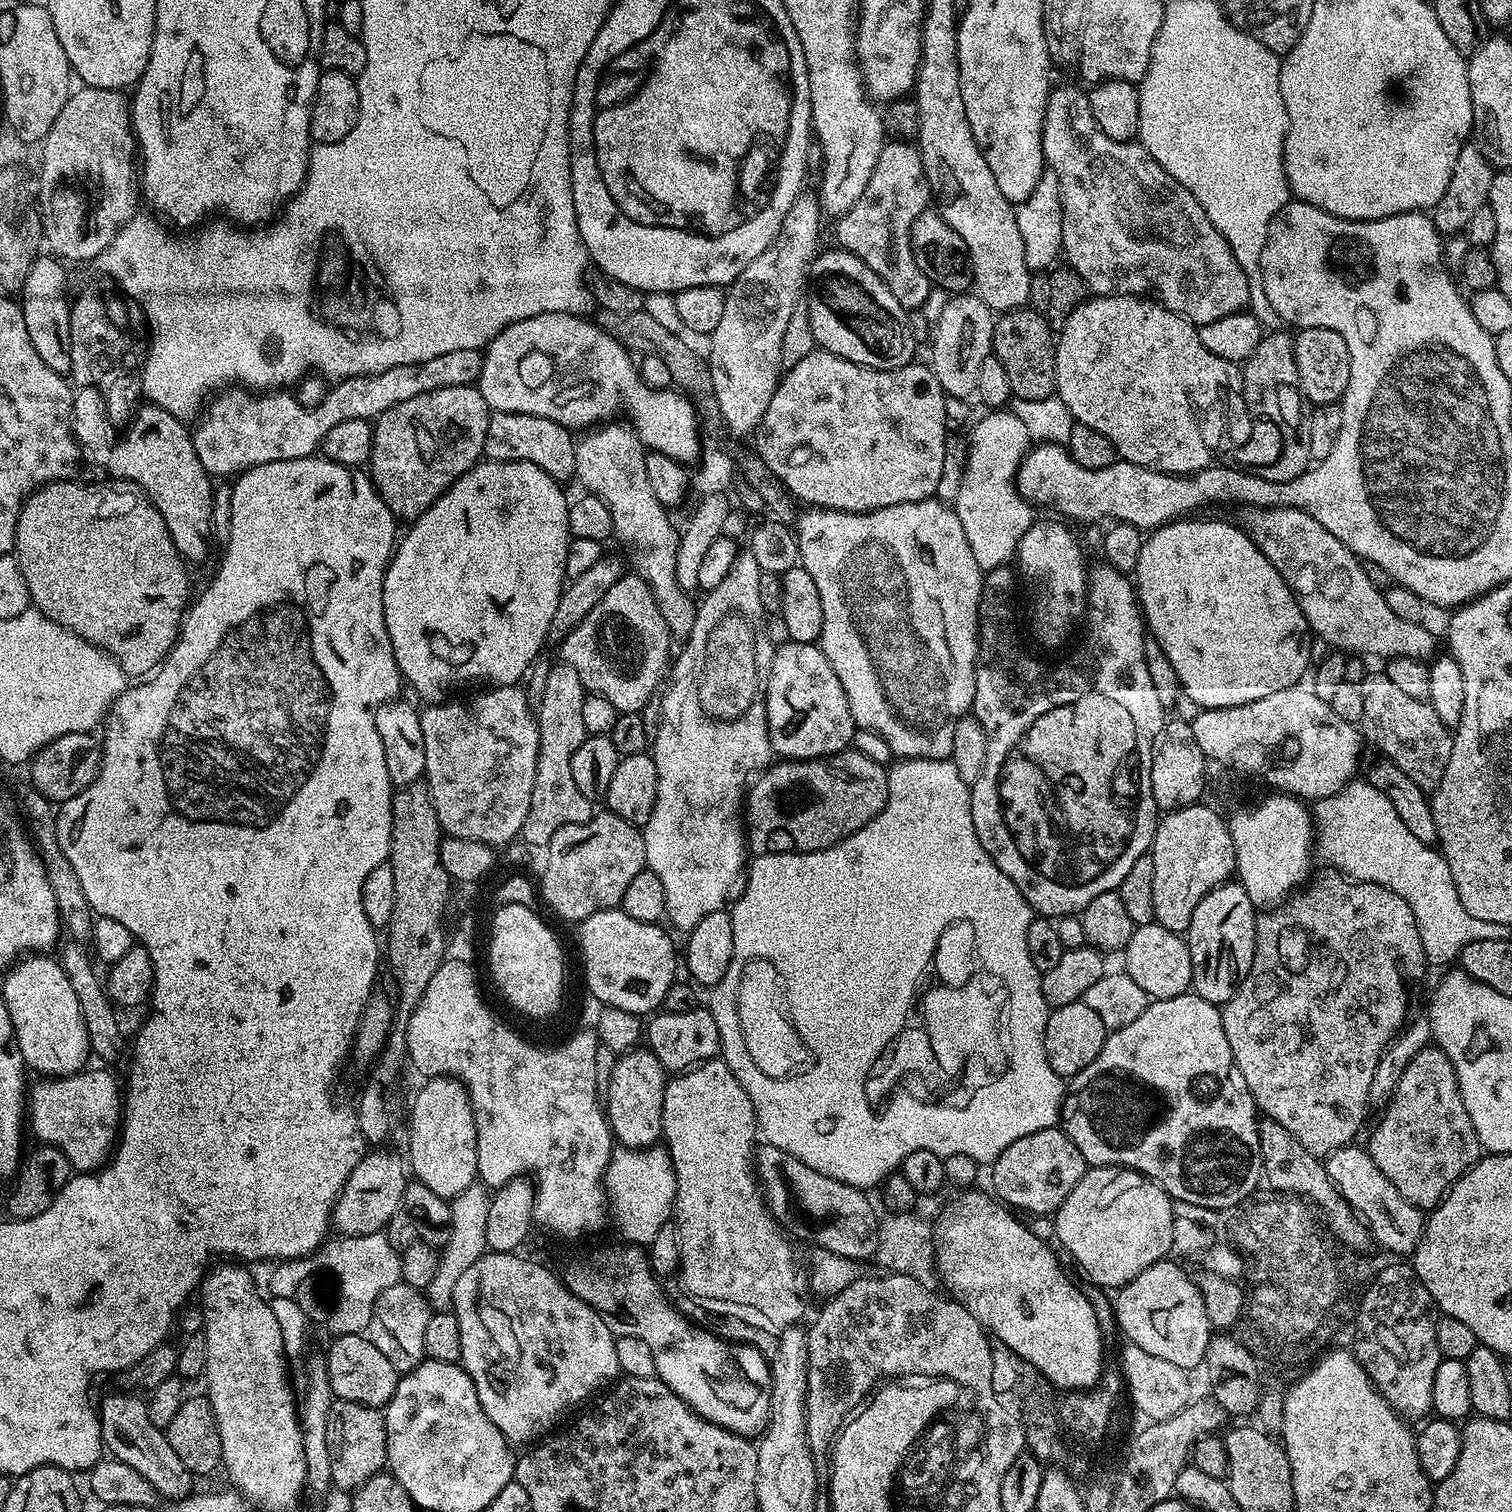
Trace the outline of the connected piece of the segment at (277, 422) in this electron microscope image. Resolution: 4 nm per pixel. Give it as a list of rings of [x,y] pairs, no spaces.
[[[481,349],[450,350],[450,354],[438,354],[438,358],[430,358],[421,364],[394,366],[390,370],[382,370],[373,376],[350,376],[347,380],[333,383],[324,401],[313,408],[299,404],[295,395],[288,390],[268,390],[257,395],[255,391],[243,386],[232,386],[227,391],[217,391],[207,401],[208,409],[206,409],[206,404],[203,411],[199,413],[195,421],[197,422],[196,428],[194,427],[192,432],[194,450],[198,454],[198,462],[202,462],[208,475],[213,478],[232,478],[241,472],[247,472],[250,468],[257,468],[279,460],[307,460],[315,453],[312,452],[315,448],[317,451],[323,445],[326,434],[334,430],[338,422],[371,421],[381,416],[387,408],[396,406],[398,402],[406,402],[406,398],[418,398],[418,394],[426,394],[430,390],[442,390],[450,386],[475,385],[482,374],[483,365],[484,352]]]

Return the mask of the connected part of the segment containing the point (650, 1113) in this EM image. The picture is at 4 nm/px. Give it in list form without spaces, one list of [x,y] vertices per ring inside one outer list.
[[[636,1046],[611,1065],[608,1076],[606,1115],[613,1137],[625,1148],[650,1148],[664,1131],[664,1085],[666,1073],[658,1058],[647,1047]]]

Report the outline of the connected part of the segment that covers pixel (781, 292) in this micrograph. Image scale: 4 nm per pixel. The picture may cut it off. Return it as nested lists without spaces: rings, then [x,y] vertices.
[[[804,190],[799,198],[790,206],[786,218],[774,238],[774,242],[738,278],[733,284],[727,285],[724,297],[726,307],[718,326],[714,326],[710,343],[712,349],[706,355],[708,373],[714,382],[714,394],[718,394],[718,410],[722,410],[724,425],[733,437],[751,437],[762,422],[762,414],[766,414],[766,406],[770,406],[770,398],[774,398],[774,390],[780,382],[782,367],[783,334],[786,322],[793,313],[794,304],[801,298],[809,279],[808,270],[818,254],[818,240],[820,238],[820,216],[822,209],[819,195],[815,191]]]

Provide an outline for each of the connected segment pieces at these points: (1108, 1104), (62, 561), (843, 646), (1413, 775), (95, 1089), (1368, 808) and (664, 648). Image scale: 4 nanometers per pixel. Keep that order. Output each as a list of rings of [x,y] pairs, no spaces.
[[[1185,994],[1165,1000],[1152,1000],[1145,1012],[1138,1015],[1134,1022],[1124,1028],[1109,1031],[1098,1058],[1094,1058],[1094,1062],[1090,1062],[1090,1066],[1086,1066],[1086,1070],[1071,1077],[1062,1105],[1062,1127],[1074,1142],[1074,1146],[1078,1146],[1078,1150],[1082,1150],[1085,1165],[1132,1168],[1135,1172],[1140,1172],[1149,1180],[1160,1185],[1173,1201],[1181,1200],[1194,1203],[1195,1206],[1204,1206],[1215,1210],[1235,1209],[1238,1202],[1242,1202],[1244,1198],[1257,1191],[1255,1190],[1256,1179],[1259,1181],[1262,1176],[1257,1123],[1256,1100],[1246,1086],[1246,1078],[1242,1078],[1242,1070],[1238,1070],[1238,1066],[1234,1062],[1234,1054],[1230,1050],[1230,1042],[1226,1038],[1221,1009],[1195,994]]]
[[[58,480],[55,484],[45,484],[42,488],[37,488],[31,496],[27,497],[24,501],[24,505],[20,508],[20,515],[16,518],[16,542],[14,545],[14,555],[16,560],[22,566],[22,574],[26,574],[26,586],[30,586],[30,598],[34,605],[35,611],[41,612],[46,618],[50,618],[58,626],[62,626],[66,630],[70,630],[76,636],[82,637],[86,642],[94,645],[96,648],[104,652],[105,655],[111,656],[112,659],[116,660],[118,666],[124,672],[128,678],[133,676],[140,676],[136,678],[144,678],[149,674],[155,673],[157,669],[161,667],[168,659],[168,653],[172,651],[172,647],[175,646],[177,639],[180,635],[180,626],[186,615],[186,609],[190,604],[190,596],[188,600],[188,572],[186,567],[186,561],[183,556],[180,555],[180,551],[174,546],[174,542],[170,538],[170,530],[166,526],[166,522],[162,518],[162,514],[158,514],[158,510],[153,506],[151,502],[143,502],[144,504],[132,504],[125,512],[116,512],[113,516],[108,516],[108,492],[104,488],[79,488],[79,483],[70,480]]]
[[[929,498],[926,500],[919,500],[918,502],[902,502],[901,504],[895,504],[894,506],[875,508],[872,512],[839,512],[833,508],[818,508],[815,506],[809,507],[804,511],[799,513],[798,519],[794,525],[794,533],[797,540],[797,546],[800,548],[799,563],[810,574],[810,578],[814,578],[814,583],[818,586],[818,594],[822,598],[822,634],[818,641],[818,647],[821,648],[824,652],[824,657],[830,662],[834,674],[838,674],[838,682],[842,682],[842,690],[846,690],[846,698],[850,702],[850,714],[856,719],[856,723],[860,728],[869,728],[878,734],[882,734],[882,738],[886,738],[886,742],[890,742],[890,750],[897,757],[910,760],[949,759],[952,755],[952,747],[954,746],[955,724],[964,716],[969,715],[972,707],[972,699],[974,698],[974,690],[976,689],[976,658],[978,655],[980,594],[982,591],[982,570],[978,566],[978,562],[974,562],[974,550],[970,550],[970,542],[966,542],[966,530],[962,530],[962,522],[958,522],[955,511],[953,511],[949,505],[947,508],[947,506],[940,501],[940,498]]]
[[[1376,670],[1376,673],[1365,675],[1364,680],[1359,684],[1362,690],[1362,718],[1359,722],[1359,729],[1363,739],[1368,740],[1381,752],[1381,757],[1387,758],[1398,770],[1406,772],[1411,780],[1419,786],[1423,792],[1433,793],[1436,787],[1442,782],[1442,774],[1446,774],[1446,762],[1450,762],[1452,753],[1453,733],[1444,725],[1442,718],[1434,714],[1431,704],[1427,700],[1410,698],[1403,690],[1398,690],[1390,678],[1386,678],[1383,671]]]
[[[90,1068],[81,1069],[77,1073],[72,1073],[71,1076],[65,1077],[47,1077],[38,1080],[33,1087],[32,1085],[29,1087],[28,1095],[26,1098],[26,1122],[28,1125],[29,1133],[32,1132],[38,1139],[36,1139],[39,1143],[48,1143],[53,1146],[56,1146],[58,1149],[65,1154],[65,1158],[68,1159],[70,1167],[73,1171],[76,1171],[80,1174],[91,1174],[95,1171],[99,1171],[100,1168],[104,1166],[111,1157],[111,1154],[114,1150],[118,1133],[120,1129],[120,1125],[122,1122],[122,1108],[121,1108],[122,1100],[120,1097],[120,1089],[118,1090],[118,1086],[113,1078],[113,1076],[106,1070],[90,1070]]]
[[[1349,782],[1341,792],[1336,792],[1325,800],[1315,801],[1314,804],[1314,832],[1318,837],[1319,851],[1321,848],[1325,858],[1332,863],[1329,865],[1353,881],[1381,884],[1402,897],[1414,910],[1424,955],[1429,965],[1448,964],[1451,960],[1453,963],[1459,957],[1461,950],[1470,946],[1470,942],[1509,939],[1509,925],[1482,922],[1482,918],[1474,918],[1474,914],[1466,911],[1466,906],[1462,906],[1462,898],[1458,898],[1450,866],[1444,861],[1443,855],[1437,854],[1429,845],[1418,842],[1418,838],[1414,838],[1414,834],[1406,830],[1406,822],[1398,818],[1398,810],[1394,810],[1390,798],[1386,798],[1386,794],[1374,790],[1374,786],[1366,782],[1356,783]]]
[[[626,574],[606,590],[602,602],[598,602],[598,606],[594,606],[594,610],[576,624],[576,629],[565,640],[559,641],[559,659],[578,670],[578,678],[582,678],[589,693],[614,702],[617,713],[640,712],[656,688],[661,687],[660,679],[664,676],[668,647],[672,643],[674,640],[666,626],[666,618],[662,618],[662,610],[656,605],[648,583],[635,574]]]

